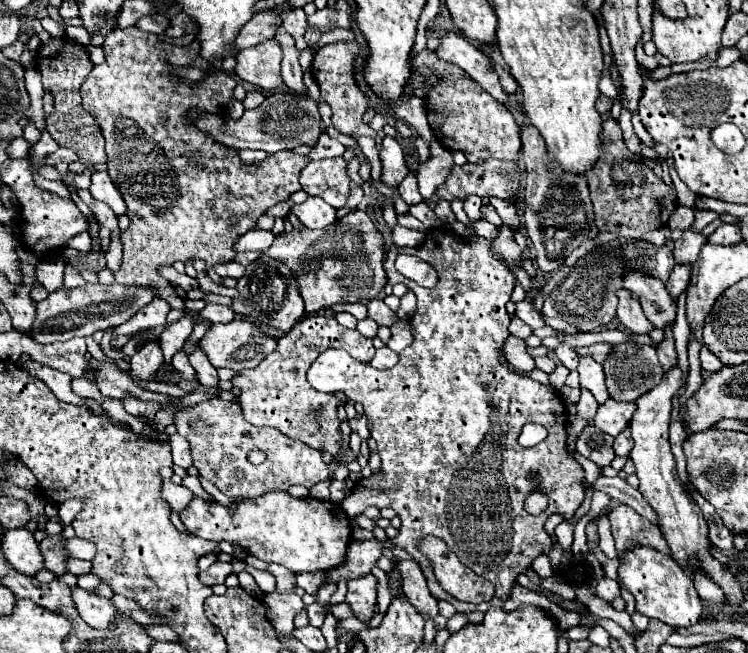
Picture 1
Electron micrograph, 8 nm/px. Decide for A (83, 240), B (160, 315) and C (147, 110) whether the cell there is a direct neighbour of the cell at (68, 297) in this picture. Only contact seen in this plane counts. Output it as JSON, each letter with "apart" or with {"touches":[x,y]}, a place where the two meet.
{"A":"apart","B":{"touches":[136,313]},"C":{"touches":[139,285]}}

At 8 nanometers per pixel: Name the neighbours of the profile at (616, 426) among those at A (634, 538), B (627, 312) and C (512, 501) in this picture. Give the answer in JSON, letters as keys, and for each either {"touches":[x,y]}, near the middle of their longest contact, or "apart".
{"A":"apart","B":"apart","C":"apart"}

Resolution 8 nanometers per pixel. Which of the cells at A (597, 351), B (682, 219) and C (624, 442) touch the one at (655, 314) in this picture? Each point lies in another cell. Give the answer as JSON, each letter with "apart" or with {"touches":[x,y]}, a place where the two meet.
{"A":"apart","B":"apart","C":"apart"}

